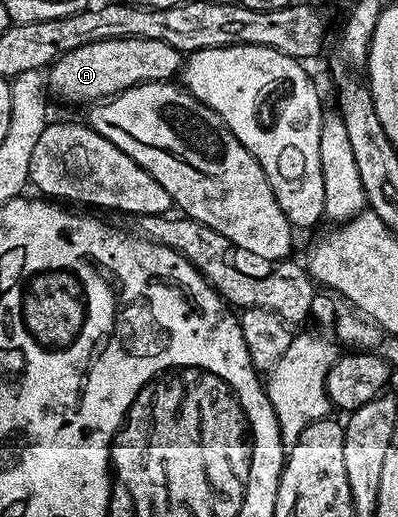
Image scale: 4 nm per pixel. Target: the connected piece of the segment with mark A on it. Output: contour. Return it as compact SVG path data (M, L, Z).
M116 38L115 40L97 40L91 44L84 44L79 48L73 48L71 52L66 52L58 60L55 60L53 64L49 65L48 73L50 72L50 88L58 96L63 96L66 100L94 100L90 102L102 102L111 96L118 95L119 92L123 92L125 88L135 88L137 84L157 84L159 82L170 82L175 79L181 73L184 67L183 53L178 52L172 46L168 46L168 42L156 42L155 40L149 40L148 38Z

